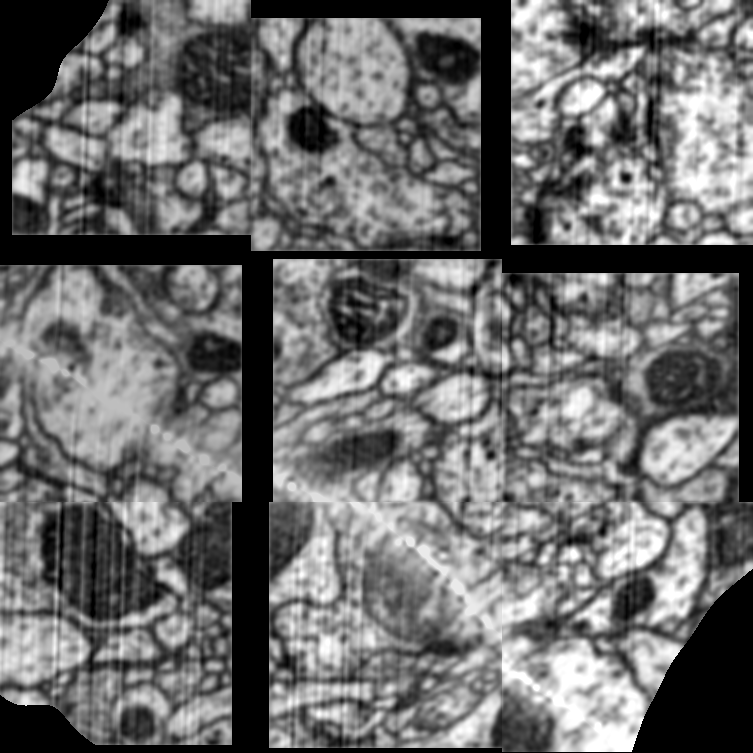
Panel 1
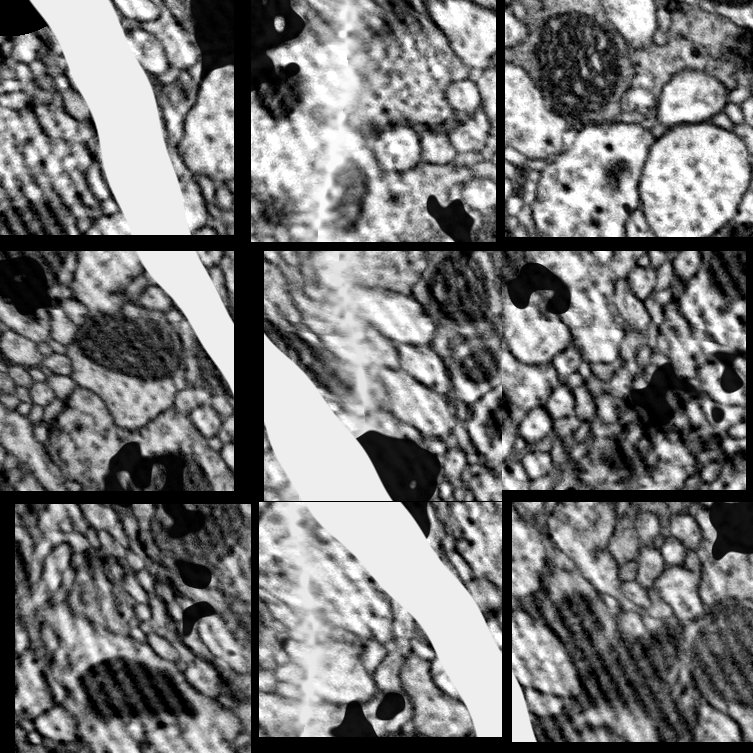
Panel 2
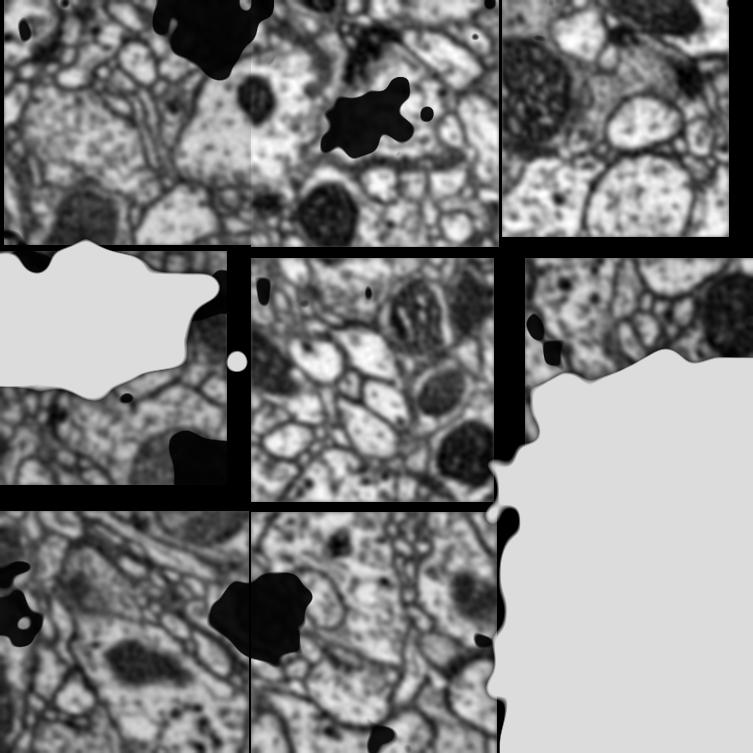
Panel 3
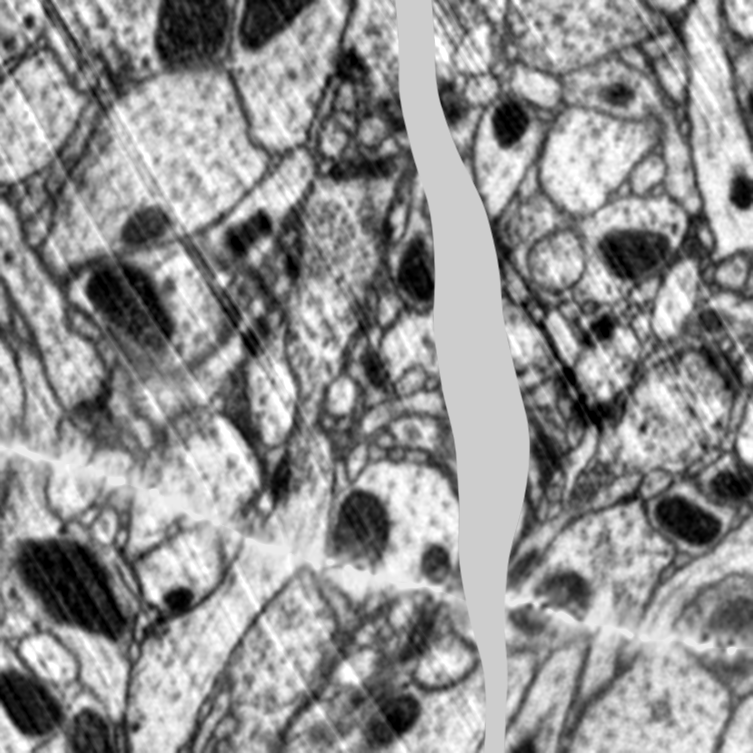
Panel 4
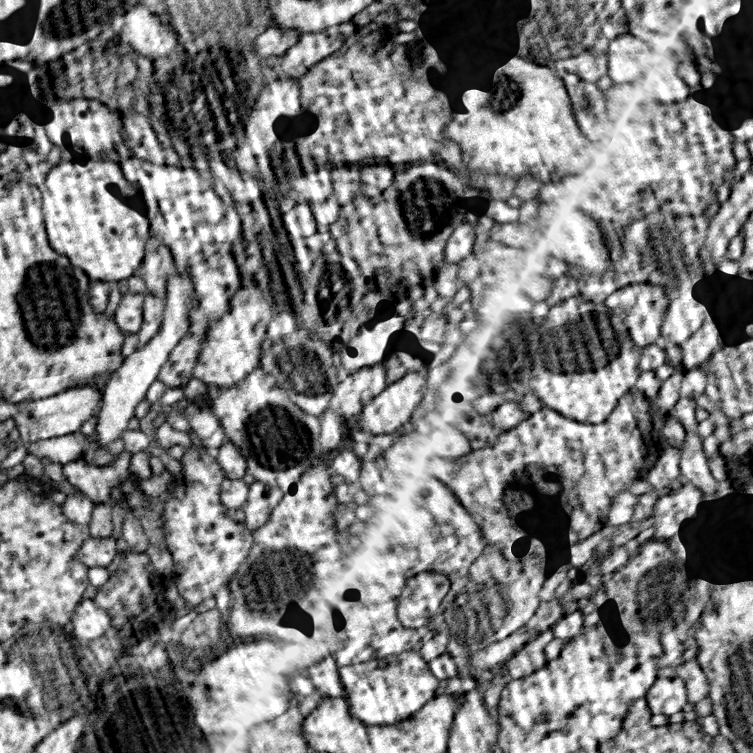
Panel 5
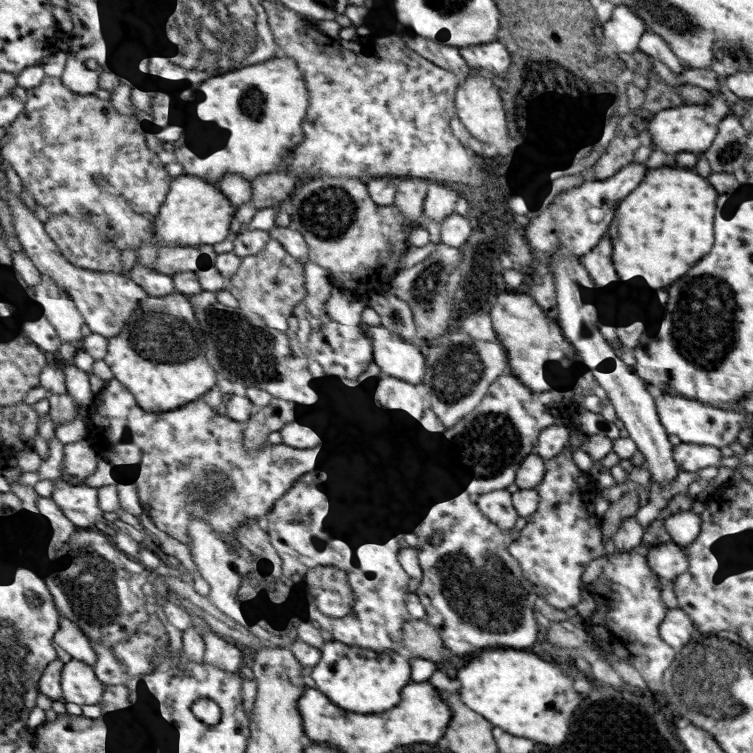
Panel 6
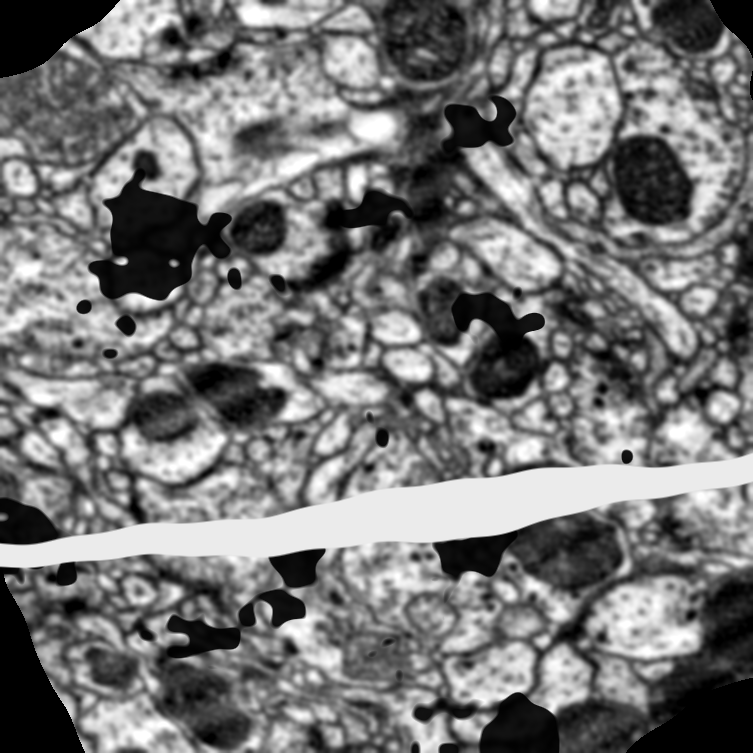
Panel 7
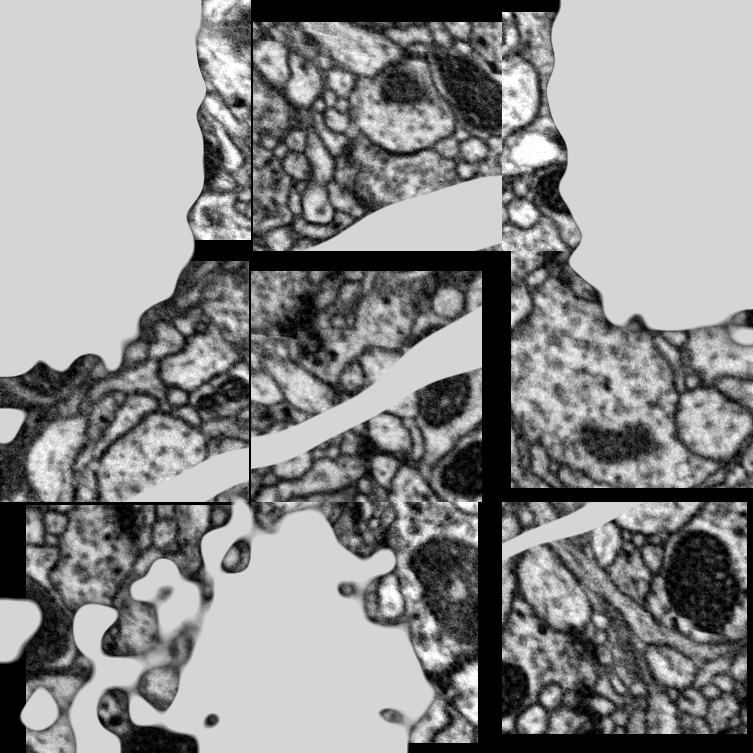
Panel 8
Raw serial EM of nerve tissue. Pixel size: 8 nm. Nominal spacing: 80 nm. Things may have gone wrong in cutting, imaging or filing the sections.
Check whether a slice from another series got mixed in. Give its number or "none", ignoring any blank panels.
4

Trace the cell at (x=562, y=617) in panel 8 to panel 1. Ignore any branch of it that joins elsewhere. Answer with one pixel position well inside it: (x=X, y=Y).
(x=456, y=263)

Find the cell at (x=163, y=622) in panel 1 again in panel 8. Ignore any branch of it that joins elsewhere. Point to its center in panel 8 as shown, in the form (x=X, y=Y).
(x=272, y=59)

